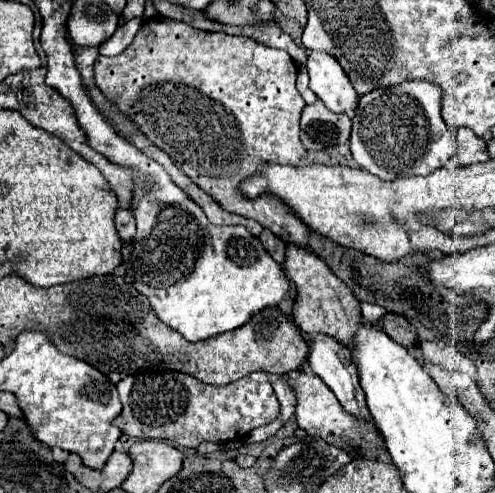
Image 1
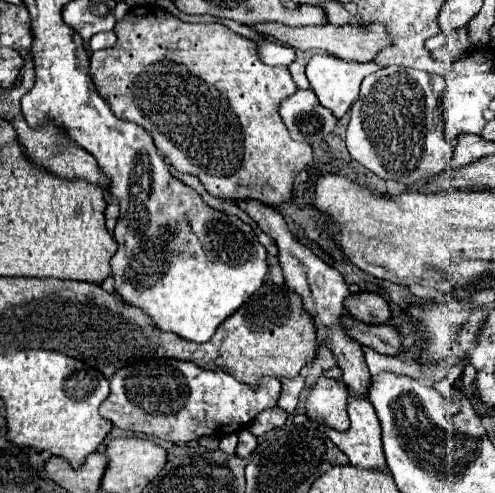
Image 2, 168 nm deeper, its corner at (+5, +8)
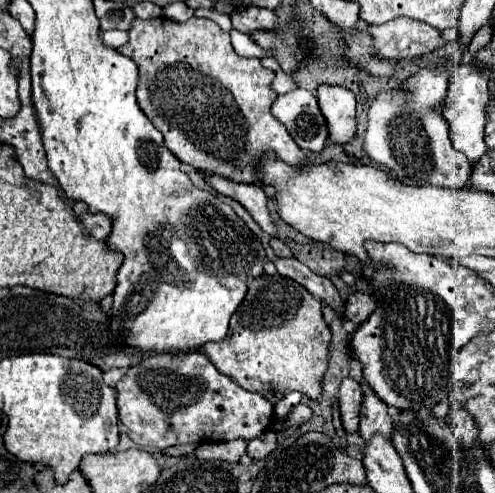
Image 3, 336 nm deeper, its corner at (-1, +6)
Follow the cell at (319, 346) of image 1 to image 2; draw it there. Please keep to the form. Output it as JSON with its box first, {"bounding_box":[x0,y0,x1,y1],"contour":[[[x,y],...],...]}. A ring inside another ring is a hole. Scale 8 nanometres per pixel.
{"bounding_box":[328,398,386,470],"contour":[[[348,398],[350,428],[346,432],[328,430],[328,438],[350,458],[352,466],[366,470],[386,470],[382,452],[382,432],[378,416],[366,398]]]}

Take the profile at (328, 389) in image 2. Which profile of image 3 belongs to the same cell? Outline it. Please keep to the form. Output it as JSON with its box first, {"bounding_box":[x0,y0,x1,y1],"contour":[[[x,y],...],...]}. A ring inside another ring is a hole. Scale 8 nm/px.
{"bounding_box":[338,378,362,434],"contour":[[[344,378],[338,390],[338,408],[342,414],[342,428],[346,434],[356,434],[360,422],[362,386],[356,380]]]}

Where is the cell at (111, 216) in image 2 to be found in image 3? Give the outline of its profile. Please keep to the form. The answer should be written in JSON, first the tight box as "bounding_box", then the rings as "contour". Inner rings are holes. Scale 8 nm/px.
{"bounding_box":[74,202,112,240],"contour":[[[76,202],[74,210],[76,210],[80,222],[84,224],[84,228],[88,228],[88,232],[94,238],[100,238],[100,240],[108,238],[108,234],[112,232],[112,218],[108,218],[106,214],[100,214],[100,212],[90,214],[86,208],[82,208],[82,202]]]}

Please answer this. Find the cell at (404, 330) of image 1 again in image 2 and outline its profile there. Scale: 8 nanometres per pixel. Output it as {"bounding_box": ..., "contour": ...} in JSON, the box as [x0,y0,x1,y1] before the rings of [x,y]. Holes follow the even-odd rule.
{"bounding_box":[344,292,390,324],"contour":[[[358,292],[344,300],[346,312],[366,324],[384,324],[390,318],[390,308],[380,294]]]}

